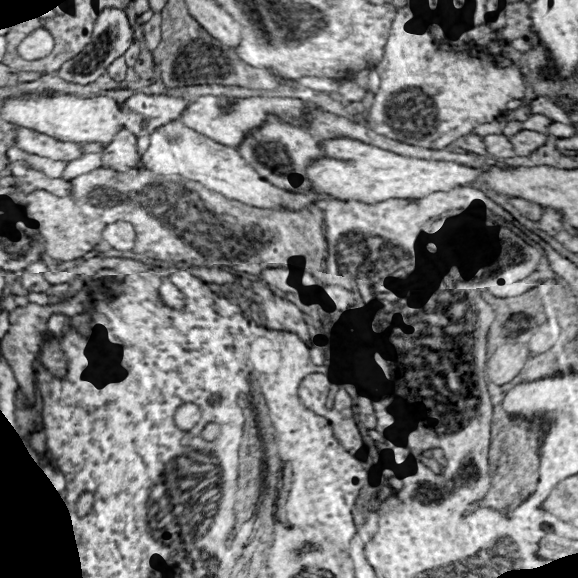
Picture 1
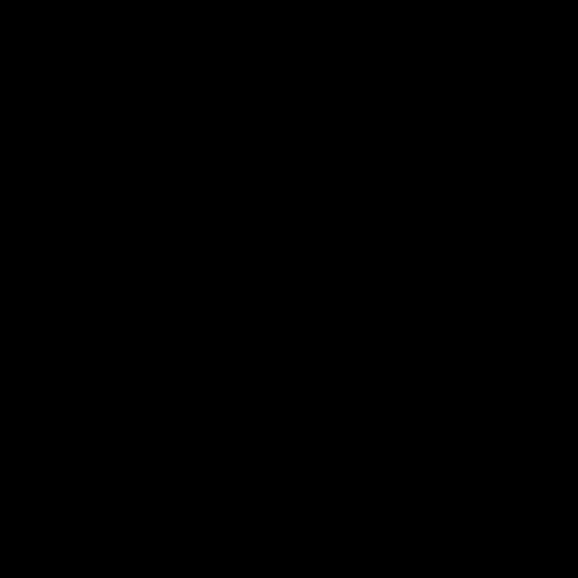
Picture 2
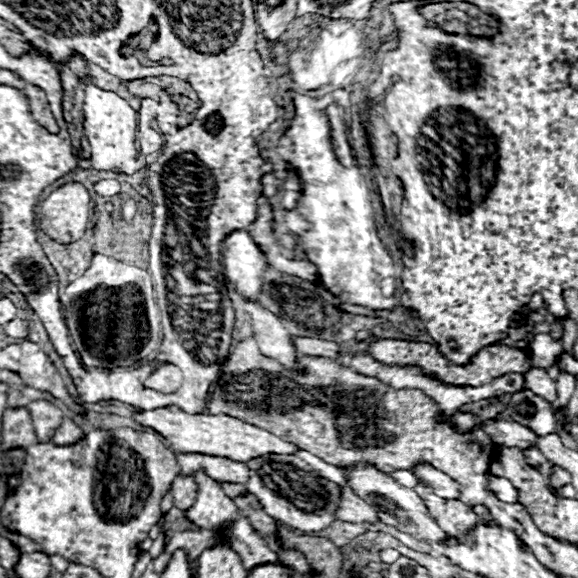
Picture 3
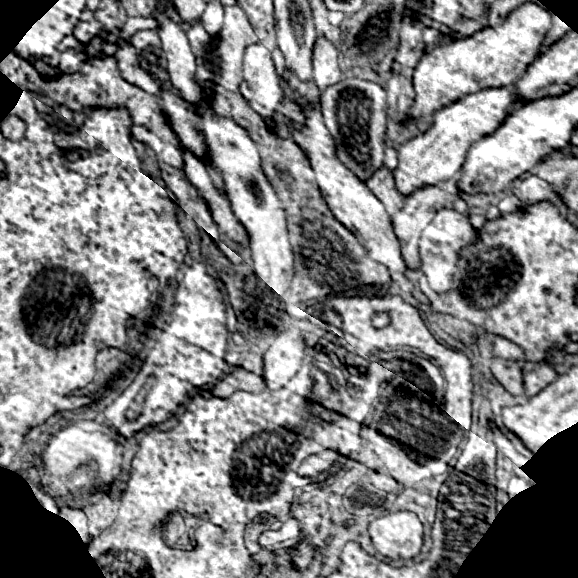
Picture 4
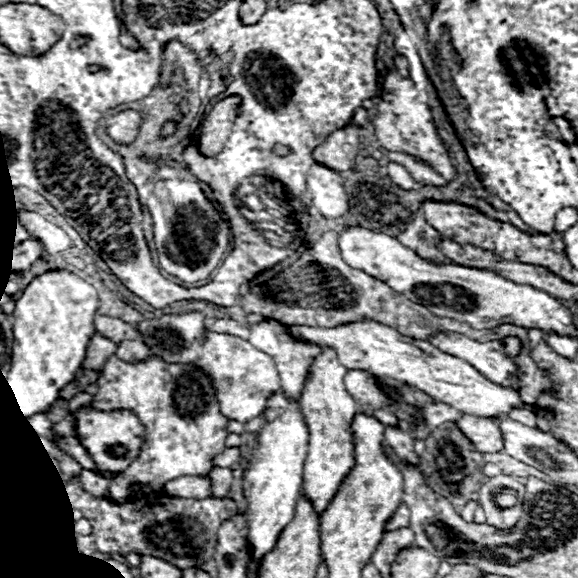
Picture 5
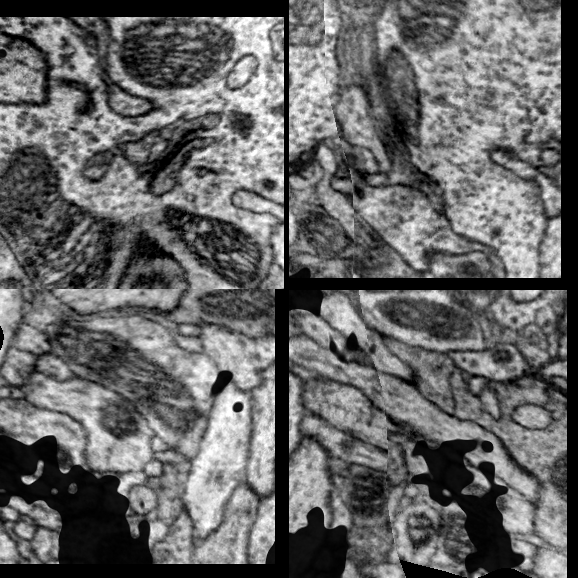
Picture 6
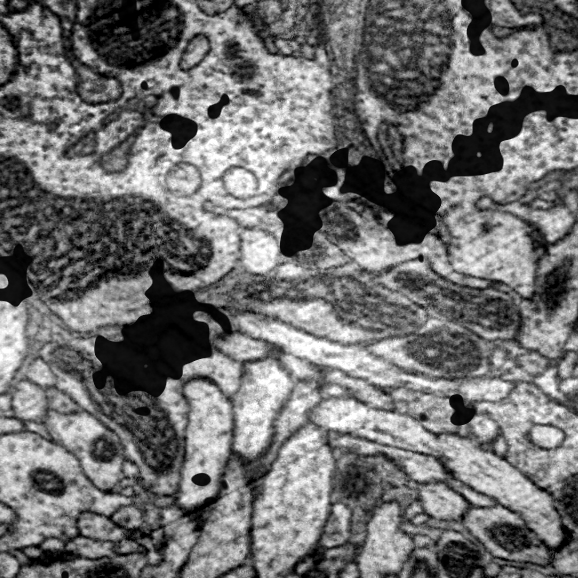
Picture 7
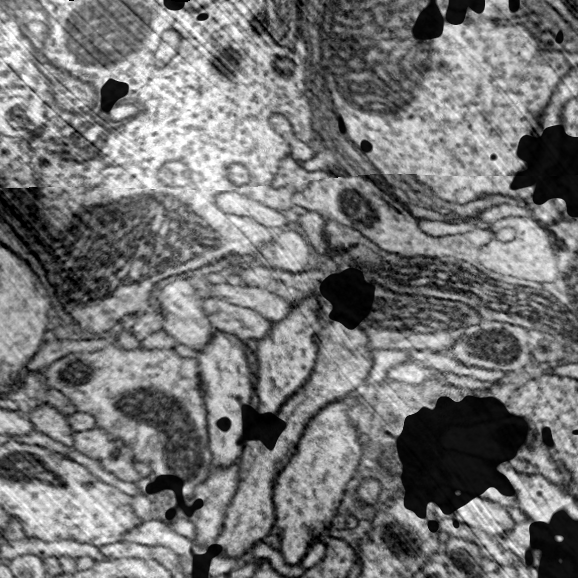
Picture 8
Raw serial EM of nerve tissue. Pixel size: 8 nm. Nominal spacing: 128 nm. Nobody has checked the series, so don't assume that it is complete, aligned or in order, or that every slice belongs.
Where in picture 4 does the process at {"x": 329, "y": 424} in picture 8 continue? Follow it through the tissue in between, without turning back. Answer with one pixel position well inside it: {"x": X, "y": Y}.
{"x": 500, "y": 54}

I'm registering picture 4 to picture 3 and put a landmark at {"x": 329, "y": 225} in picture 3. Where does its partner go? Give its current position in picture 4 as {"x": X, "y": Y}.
{"x": 199, "y": 349}

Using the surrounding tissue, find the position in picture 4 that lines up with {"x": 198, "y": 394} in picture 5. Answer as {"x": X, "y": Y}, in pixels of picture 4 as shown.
{"x": 496, "y": 272}

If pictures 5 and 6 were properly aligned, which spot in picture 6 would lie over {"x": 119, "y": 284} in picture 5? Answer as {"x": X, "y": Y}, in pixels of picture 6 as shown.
{"x": 49, "y": 296}

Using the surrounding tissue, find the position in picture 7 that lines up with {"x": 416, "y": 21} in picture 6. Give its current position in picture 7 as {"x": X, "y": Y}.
{"x": 401, "y": 67}

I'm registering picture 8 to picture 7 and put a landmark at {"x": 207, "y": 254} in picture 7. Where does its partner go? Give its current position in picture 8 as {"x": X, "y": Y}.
{"x": 242, "y": 242}

